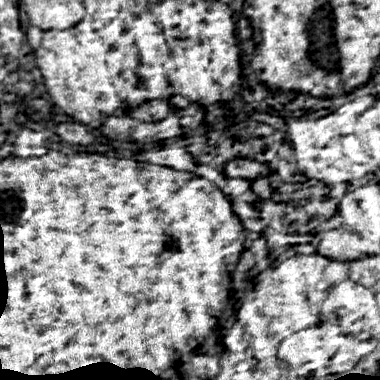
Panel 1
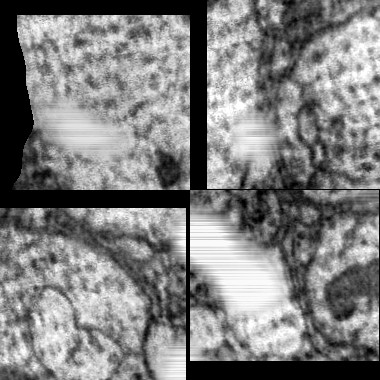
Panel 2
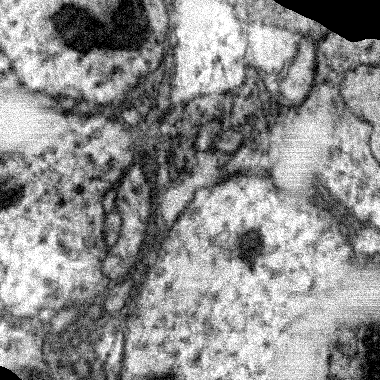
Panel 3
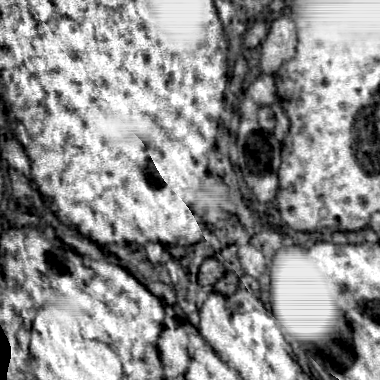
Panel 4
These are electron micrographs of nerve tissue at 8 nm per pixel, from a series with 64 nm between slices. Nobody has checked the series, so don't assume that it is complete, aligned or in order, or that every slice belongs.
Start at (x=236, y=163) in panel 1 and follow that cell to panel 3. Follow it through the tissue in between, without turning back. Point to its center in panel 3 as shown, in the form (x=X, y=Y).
(x=204, y=140)

